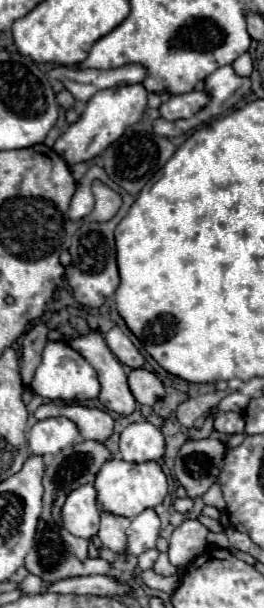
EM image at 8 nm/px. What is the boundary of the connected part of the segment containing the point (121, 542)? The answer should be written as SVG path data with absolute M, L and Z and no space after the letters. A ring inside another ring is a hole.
M109 511L101 513L101 527L99 527L99 541L103 547L115 551L115 553L125 553L125 529L129 527L131 519L113 515Z

